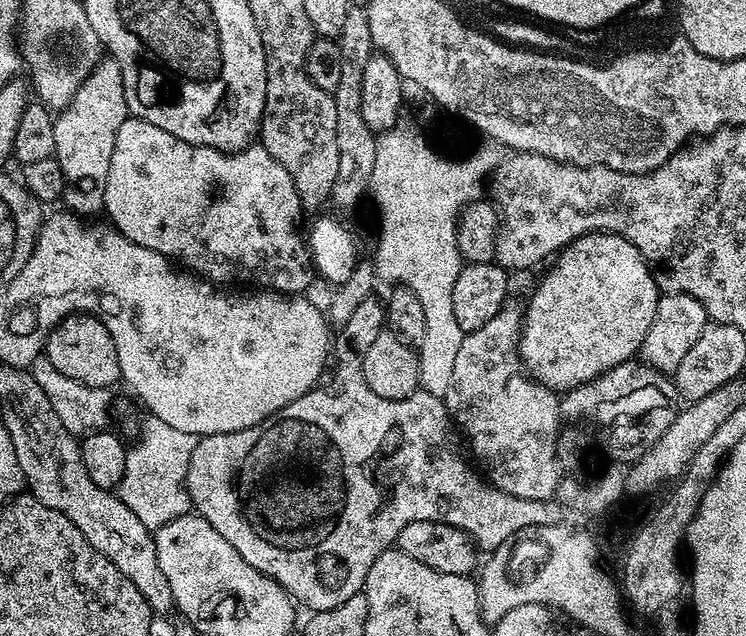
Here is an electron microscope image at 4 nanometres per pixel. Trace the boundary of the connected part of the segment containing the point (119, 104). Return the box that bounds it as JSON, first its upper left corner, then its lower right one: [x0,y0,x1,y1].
[53,60,128,218]

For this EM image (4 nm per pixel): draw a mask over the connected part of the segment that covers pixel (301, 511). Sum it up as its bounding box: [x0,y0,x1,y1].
[188,362,562,612]

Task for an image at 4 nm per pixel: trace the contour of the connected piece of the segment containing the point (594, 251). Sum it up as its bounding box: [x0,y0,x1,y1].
[520,232,662,390]

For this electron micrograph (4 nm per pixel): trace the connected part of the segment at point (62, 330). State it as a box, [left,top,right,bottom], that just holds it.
[46,312,121,389]

